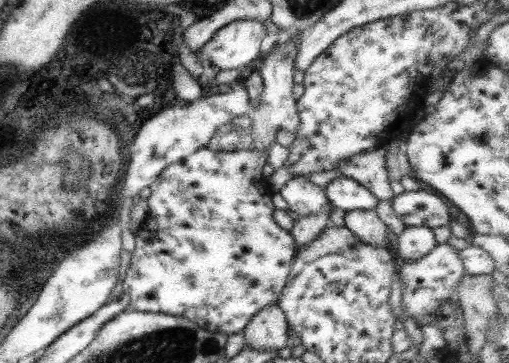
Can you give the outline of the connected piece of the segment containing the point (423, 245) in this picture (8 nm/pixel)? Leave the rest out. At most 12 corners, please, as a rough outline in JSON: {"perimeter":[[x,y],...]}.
{"perimeter":[[406,226],[394,239],[397,260],[421,258],[435,245],[426,226]]}

